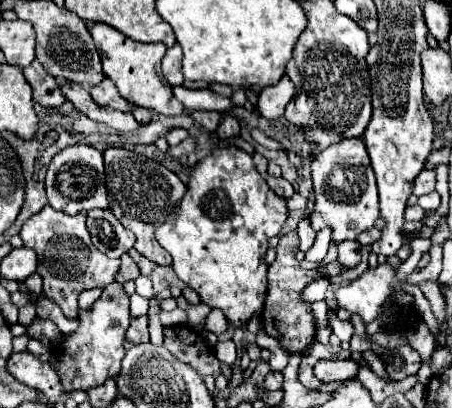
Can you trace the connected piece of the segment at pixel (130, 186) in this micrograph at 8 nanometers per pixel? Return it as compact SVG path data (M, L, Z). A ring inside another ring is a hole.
M123 147L105 149L103 159L105 159L105 185L109 193L109 207L115 213L115 217L123 223L123 227L135 233L137 237L135 249L157 265L171 265L171 255L167 255L163 247L159 247L153 233L173 213L175 205L183 199L187 187L165 165L145 155L127 151Z

